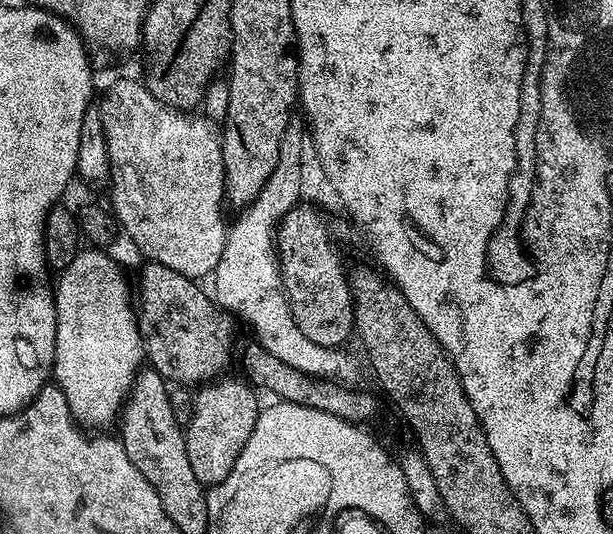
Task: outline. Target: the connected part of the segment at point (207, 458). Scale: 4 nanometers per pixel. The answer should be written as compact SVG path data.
M228 377L201 385L195 391L192 418L184 430L190 468L194 468L194 476L205 488L214 487L230 476L234 460L242 456L242 448L246 448L246 440L250 440L262 409L262 402L256 399L257 391L247 381Z

